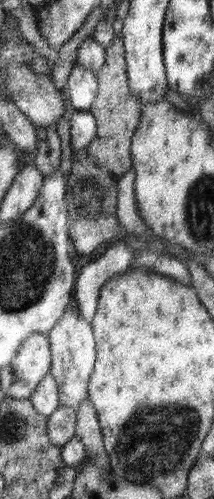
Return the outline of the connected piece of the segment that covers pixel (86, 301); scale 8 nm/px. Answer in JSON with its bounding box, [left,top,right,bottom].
[74,239,139,322]

